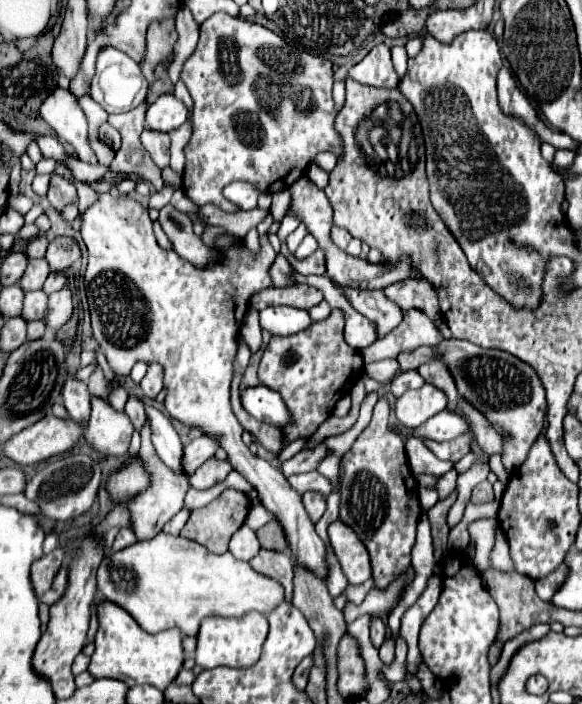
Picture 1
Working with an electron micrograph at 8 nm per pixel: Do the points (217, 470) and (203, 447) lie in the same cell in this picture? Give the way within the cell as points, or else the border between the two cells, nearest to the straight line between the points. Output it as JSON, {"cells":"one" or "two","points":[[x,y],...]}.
{"cells":"two","points":[[188,476],[191,476],[195,472],[195,469],[197,469],[197,467],[200,467],[207,459],[210,459],[211,457],[215,456]]}

